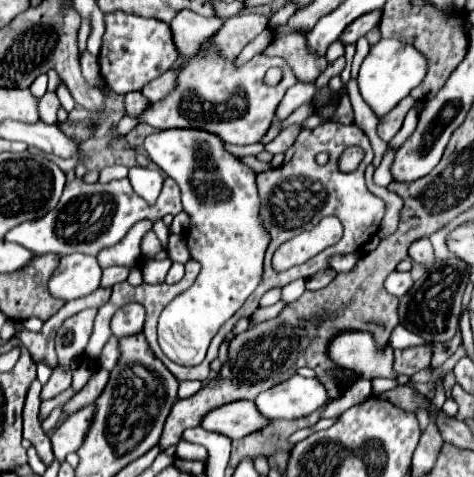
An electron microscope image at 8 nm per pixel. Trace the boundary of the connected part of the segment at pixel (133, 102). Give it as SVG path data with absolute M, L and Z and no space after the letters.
M141 92L125 94L125 114L127 116L139 116L147 104L149 100Z

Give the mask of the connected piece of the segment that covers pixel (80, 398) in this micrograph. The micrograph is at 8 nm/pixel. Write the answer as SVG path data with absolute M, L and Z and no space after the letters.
M99 368L89 378L89 382L63 406L63 412L71 414L71 412L77 412L77 410L93 404L93 400L97 400L97 396L101 396L101 392L105 390L105 384L107 382L109 382L109 372L105 368Z

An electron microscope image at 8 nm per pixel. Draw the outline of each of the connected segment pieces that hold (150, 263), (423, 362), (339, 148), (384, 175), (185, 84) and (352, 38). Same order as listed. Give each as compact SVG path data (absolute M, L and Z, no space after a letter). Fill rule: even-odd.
M147 260L145 264L145 270L143 270L143 278L147 284L161 284L165 282L165 276L169 271L169 266L171 266L171 260Z
M425 346L395 350L395 370L397 370L397 374L413 376L421 368L429 366L429 362L431 362L431 352Z
M325 122L325 124L321 124L321 126L313 128L313 130L303 130L295 140L293 150L289 148L285 152L285 160L277 170L271 170L271 172L265 172L265 174L257 176L259 178L257 186L259 186L259 196L261 196L261 218L265 220L265 228L269 228L269 234L271 234L271 244L269 244L267 254L265 254L263 280L257 286L257 290L245 300L241 310L221 326L218 334L212 339L207 350L207 356L205 356L205 360L201 364L185 366L183 374L179 374L177 370L171 370L177 380L201 380L201 382L205 382L209 378L209 364L217 358L219 344L223 342L227 332L233 328L233 324L241 316L251 316L257 310L259 300L267 290L283 288L283 286L287 286L289 282L297 280L297 278L307 280L313 274L317 274L321 270L327 270L329 260L333 256L337 256L337 254L357 254L357 252L363 250L363 246L379 232L379 224L381 224L381 220L385 216L385 202L381 198L377 198L375 194L371 194L369 188L365 186L365 180L363 180L363 172L371 162L373 162L373 148L369 144L369 138L365 136L365 132L359 126L355 126L355 124L345 126L345 124L339 124L339 122ZM349 146L361 146L365 150L365 158L363 158L363 162L359 164L359 168L355 172L343 174L337 168L337 158ZM319 152L329 154L329 162L325 166L319 166L315 162L315 156ZM325 216L337 216L341 220L341 224L345 228L343 238L335 246L329 246L327 250L323 250L315 258L307 260L305 264L293 266L293 268L289 268L285 272L275 272L275 268L271 264L273 252L283 242L295 238L297 234L301 234L305 230L313 230L321 222L321 218L325 218Z
M387 146L387 150L385 150L385 154L383 154L383 160L381 160L381 164L379 164L379 168L375 170L375 176L373 176L373 180L379 184L379 186L387 186L387 184L391 184L391 164L393 164L393 158L395 158L395 154L397 154L397 150L399 148L389 148Z
M181 10L171 20L171 32L173 40L177 42L177 48L181 52L181 62L185 64L179 86L165 96L163 100L151 104L141 114L141 122L151 124L157 130L167 128L201 128L201 130L221 130L221 138L227 144L255 144L261 142L263 136L269 130L269 124L273 122L275 110L279 102L283 100L285 92L297 84L297 78L293 76L293 70L285 66L285 60L281 58L267 58L263 54L253 56L245 66L235 68L233 62L223 60L217 56L215 48L209 50L205 58L199 58L201 44L205 44L209 38L213 38L221 28L221 18L203 18L191 10ZM269 68L281 68L283 80L277 86L267 86L263 82Z
M381 10L369 12L369 14L365 14L365 16L359 16L357 20L353 20L353 22L341 32L341 36L339 36L341 42L343 42L343 46L355 44L361 36L365 36L373 26L379 24L379 18L381 18Z

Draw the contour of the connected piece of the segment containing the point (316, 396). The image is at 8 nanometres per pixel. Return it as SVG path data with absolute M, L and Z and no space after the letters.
M295 374L289 380L261 392L255 398L255 406L267 420L297 420L317 412L329 400L331 398L323 382Z

